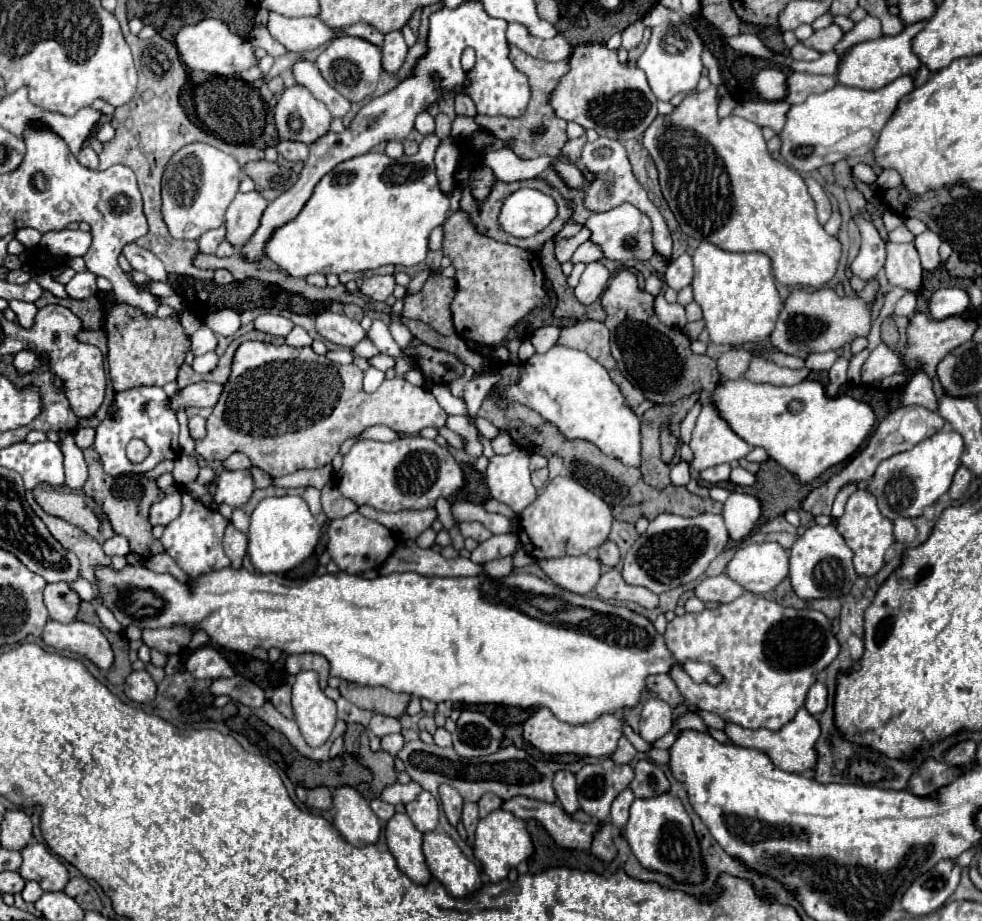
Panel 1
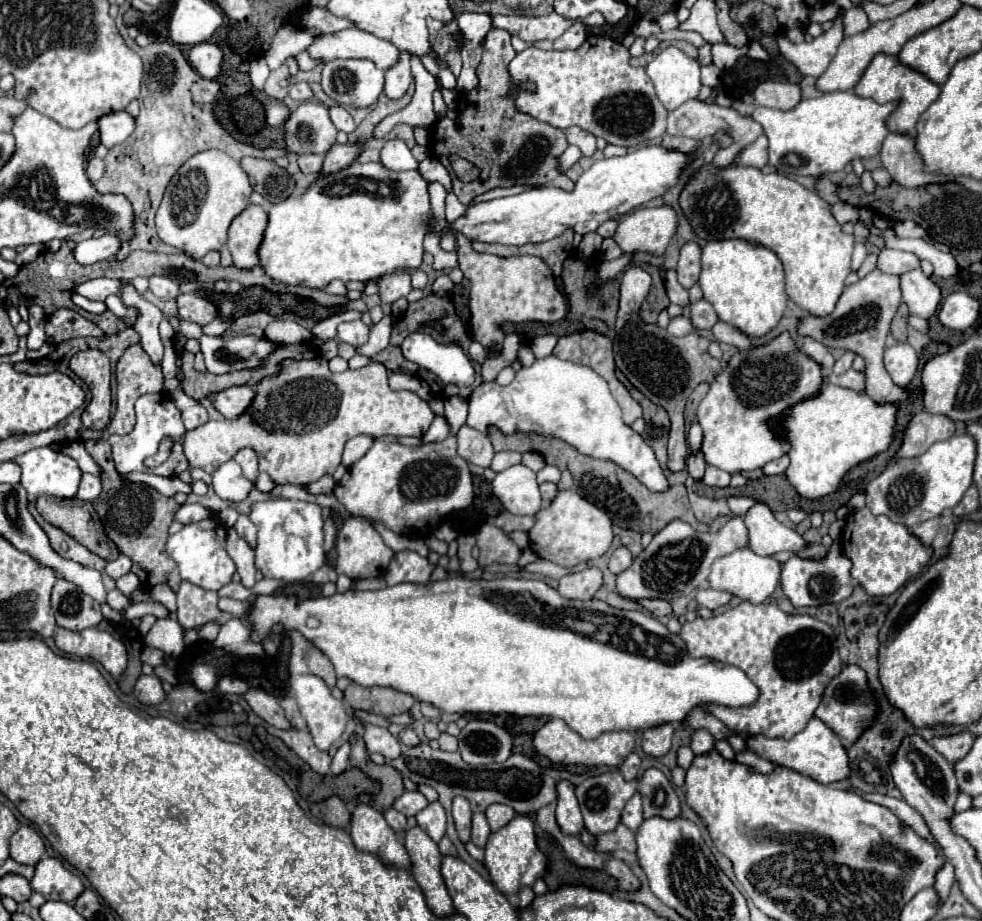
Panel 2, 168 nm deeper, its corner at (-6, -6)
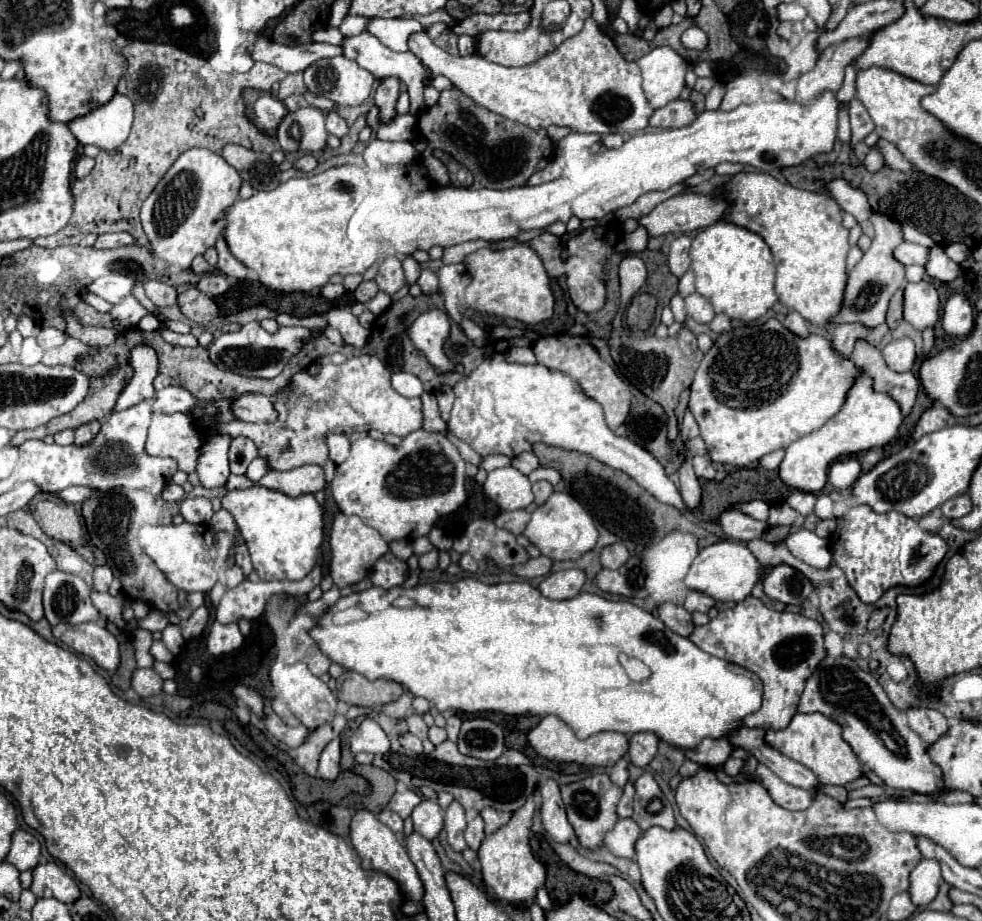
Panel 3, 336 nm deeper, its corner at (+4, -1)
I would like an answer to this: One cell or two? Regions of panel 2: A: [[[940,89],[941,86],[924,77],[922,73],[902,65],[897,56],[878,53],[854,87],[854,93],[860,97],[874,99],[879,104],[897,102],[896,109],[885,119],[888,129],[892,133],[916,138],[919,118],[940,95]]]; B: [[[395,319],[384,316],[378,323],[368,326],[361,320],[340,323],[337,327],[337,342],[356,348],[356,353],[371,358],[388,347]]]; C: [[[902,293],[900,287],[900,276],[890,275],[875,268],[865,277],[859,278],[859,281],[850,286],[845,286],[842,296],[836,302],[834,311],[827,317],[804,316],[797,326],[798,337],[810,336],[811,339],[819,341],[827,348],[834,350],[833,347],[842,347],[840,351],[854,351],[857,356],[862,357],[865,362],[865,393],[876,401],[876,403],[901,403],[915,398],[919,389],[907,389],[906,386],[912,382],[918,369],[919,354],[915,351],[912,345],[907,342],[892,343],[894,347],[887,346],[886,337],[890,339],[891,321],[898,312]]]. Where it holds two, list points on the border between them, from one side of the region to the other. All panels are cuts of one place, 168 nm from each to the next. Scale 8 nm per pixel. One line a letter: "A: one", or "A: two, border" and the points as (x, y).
A: one
B: two, border (369, 326), (368, 338), (363, 344), (355, 347)
C: two, border (886, 345), (882, 353), (884, 368), (896, 384), (905, 388)

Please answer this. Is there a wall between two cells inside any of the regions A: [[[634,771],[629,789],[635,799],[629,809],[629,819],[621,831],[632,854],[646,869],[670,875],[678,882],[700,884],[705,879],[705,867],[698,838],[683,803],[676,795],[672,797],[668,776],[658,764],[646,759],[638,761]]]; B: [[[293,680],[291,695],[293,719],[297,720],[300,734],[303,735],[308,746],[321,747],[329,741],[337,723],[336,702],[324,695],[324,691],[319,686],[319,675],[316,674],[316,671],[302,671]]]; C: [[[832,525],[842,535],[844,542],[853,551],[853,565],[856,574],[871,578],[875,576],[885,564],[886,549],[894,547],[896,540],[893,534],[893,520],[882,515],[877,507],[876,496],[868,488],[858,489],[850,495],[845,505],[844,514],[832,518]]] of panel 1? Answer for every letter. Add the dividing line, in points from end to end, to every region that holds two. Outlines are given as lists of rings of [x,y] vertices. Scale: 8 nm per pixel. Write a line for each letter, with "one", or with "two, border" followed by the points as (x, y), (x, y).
A: two, border (670, 791), (655, 794), (651, 797), (635, 798)
B: one
C: one

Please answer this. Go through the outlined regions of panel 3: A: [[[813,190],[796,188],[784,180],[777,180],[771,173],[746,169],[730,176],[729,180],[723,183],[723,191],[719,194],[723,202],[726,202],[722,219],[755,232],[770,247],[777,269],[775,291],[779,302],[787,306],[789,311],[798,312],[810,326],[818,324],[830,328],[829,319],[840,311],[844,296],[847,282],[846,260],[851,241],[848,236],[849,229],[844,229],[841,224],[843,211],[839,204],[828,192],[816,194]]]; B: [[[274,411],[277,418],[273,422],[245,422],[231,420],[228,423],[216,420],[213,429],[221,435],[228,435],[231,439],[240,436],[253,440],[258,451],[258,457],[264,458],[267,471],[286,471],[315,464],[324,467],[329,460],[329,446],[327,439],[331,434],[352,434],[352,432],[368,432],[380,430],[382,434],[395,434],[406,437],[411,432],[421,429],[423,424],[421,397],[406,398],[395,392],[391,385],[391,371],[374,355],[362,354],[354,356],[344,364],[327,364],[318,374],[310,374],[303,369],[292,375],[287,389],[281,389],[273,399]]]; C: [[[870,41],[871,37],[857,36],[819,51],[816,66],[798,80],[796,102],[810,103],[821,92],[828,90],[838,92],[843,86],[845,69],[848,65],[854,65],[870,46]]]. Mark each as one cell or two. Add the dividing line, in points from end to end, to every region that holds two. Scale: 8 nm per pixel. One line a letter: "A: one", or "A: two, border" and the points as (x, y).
A: one
B: one
C: one

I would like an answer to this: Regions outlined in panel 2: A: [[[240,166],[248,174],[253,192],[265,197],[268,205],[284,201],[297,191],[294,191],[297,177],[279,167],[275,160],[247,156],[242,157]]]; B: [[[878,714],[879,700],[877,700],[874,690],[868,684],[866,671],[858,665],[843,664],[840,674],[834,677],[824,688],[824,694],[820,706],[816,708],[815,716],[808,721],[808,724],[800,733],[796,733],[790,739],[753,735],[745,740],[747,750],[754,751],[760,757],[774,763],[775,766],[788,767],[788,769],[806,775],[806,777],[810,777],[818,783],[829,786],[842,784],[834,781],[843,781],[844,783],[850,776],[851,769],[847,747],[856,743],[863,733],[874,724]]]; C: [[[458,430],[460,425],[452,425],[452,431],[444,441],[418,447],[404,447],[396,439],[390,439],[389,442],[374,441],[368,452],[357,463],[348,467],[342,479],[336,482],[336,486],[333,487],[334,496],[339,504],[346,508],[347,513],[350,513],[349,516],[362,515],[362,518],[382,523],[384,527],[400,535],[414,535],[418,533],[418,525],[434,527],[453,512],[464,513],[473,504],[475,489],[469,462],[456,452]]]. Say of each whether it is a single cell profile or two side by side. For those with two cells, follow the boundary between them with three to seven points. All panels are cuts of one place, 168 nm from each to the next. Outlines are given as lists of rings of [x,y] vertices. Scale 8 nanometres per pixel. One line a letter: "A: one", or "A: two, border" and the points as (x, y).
A: one
B: two, border (814, 716), (823, 720), (839, 736), (846, 747)
C: one

